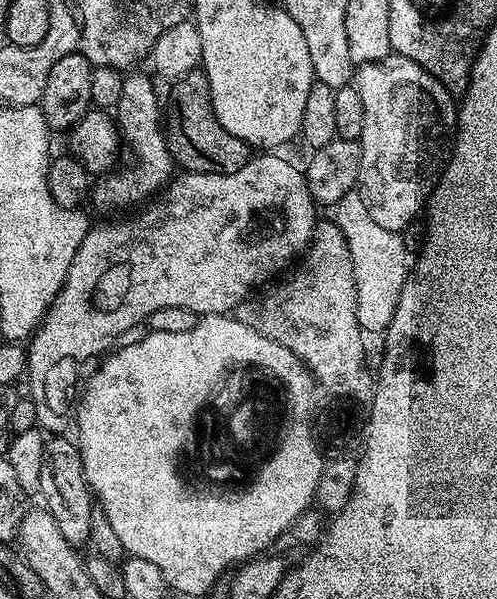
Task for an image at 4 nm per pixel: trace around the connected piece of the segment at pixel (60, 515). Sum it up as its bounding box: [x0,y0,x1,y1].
[38,437,93,549]

